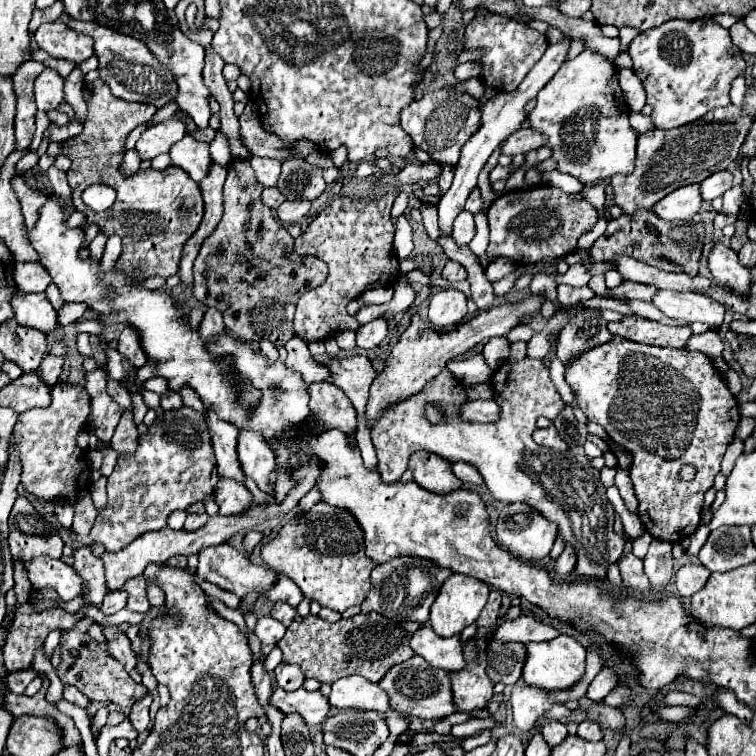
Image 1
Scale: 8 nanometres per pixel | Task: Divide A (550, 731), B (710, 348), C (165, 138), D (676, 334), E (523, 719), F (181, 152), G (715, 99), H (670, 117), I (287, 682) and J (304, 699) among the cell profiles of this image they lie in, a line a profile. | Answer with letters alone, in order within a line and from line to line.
A
B
C
D
E
F
G H
I
J

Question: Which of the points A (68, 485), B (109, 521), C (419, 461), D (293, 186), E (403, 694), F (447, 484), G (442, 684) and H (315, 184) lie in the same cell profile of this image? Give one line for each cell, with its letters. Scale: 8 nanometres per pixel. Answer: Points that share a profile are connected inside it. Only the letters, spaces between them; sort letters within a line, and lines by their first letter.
A
B
C F
D H
E G

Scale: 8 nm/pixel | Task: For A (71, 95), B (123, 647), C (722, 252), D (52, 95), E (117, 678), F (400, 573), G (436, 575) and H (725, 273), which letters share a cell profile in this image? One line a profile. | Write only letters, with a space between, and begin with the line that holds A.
A
B
C H
D
E
F G

